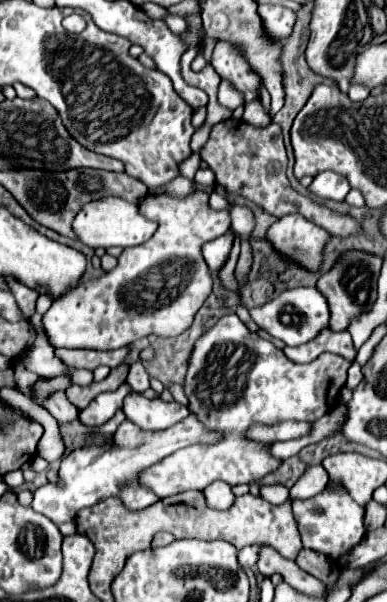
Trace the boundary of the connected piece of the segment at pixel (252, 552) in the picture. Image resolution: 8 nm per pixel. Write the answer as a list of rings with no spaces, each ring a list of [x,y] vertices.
[[[255,544],[255,546],[247,546],[247,548],[243,548],[241,552],[239,552],[239,564],[241,566],[255,566],[257,564],[257,560],[259,560],[259,550],[261,550],[261,546],[259,544]]]

